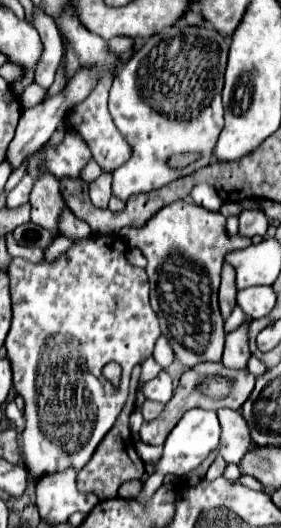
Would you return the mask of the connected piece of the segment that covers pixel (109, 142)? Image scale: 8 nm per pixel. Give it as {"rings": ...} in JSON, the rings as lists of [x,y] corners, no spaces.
{"rings":[[[104,74],[102,80],[98,82],[98,86],[92,90],[92,94],[84,102],[80,102],[72,110],[68,110],[68,114],[66,114],[68,130],[82,134],[82,138],[86,140],[86,144],[92,150],[94,160],[104,168],[104,172],[114,172],[118,166],[122,166],[126,162],[126,158],[130,158],[130,146],[122,138],[118,128],[114,126],[112,116],[108,112],[108,92],[110,92],[110,86],[112,86],[112,78],[114,76]]]}

